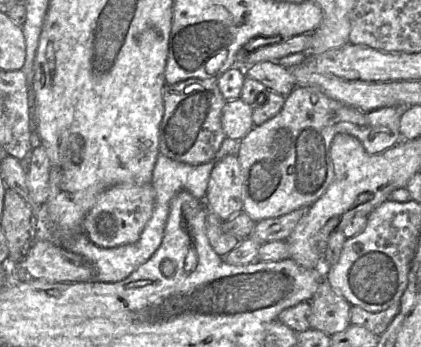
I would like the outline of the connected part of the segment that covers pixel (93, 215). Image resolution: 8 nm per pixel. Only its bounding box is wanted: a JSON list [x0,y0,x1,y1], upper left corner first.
[83,183,155,248]

